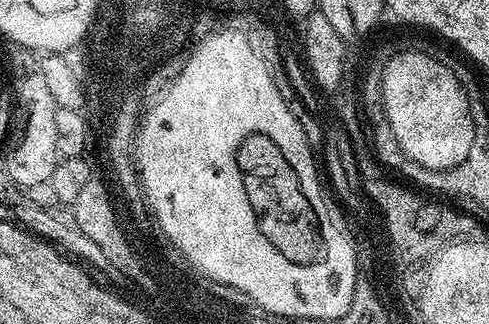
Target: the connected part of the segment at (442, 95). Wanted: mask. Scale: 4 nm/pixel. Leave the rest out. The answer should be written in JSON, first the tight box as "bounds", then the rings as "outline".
{"bounds":[381,52,473,169],"outline":[[[400,52],[384,62],[381,104],[401,150],[420,167],[454,169],[473,146],[473,120],[463,86],[443,62],[426,53]]]}

